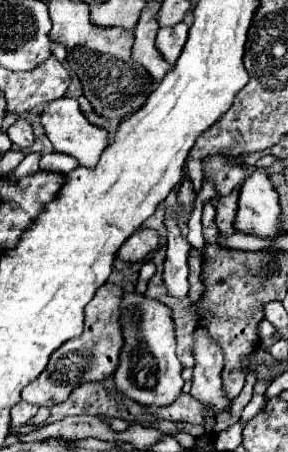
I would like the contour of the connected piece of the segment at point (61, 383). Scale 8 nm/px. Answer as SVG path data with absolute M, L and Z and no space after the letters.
M106 283L96 291L96 297L86 305L86 325L82 337L76 341L68 341L56 353L52 353L52 361L48 361L44 373L28 387L22 389L22 399L38 405L38 407L52 407L68 399L72 389L86 381L102 381L104 377L112 375L118 365L118 353L124 343L122 327L120 327L120 301L122 301L122 287L118 283Z

